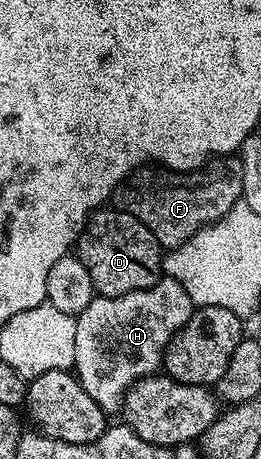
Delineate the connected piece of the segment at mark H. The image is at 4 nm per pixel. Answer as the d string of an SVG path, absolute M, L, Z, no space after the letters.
M167 276L161 277L159 282L155 282L150 288L145 290L135 290L129 294L122 295L121 298L101 298L99 296L93 298L92 303L88 305L80 314L75 315L76 331L74 332L74 360L72 361L76 381L82 384L82 388L86 392L86 396L90 396L90 400L94 400L94 404L98 404L98 408L104 410L105 415L112 416L112 413L121 409L124 394L131 386L139 380L155 375L161 369L164 361L164 349L170 344L170 340L179 330L188 322L189 316L193 312L193 304L190 296L186 296L186 288L182 288L182 284L178 284L174 279Z

